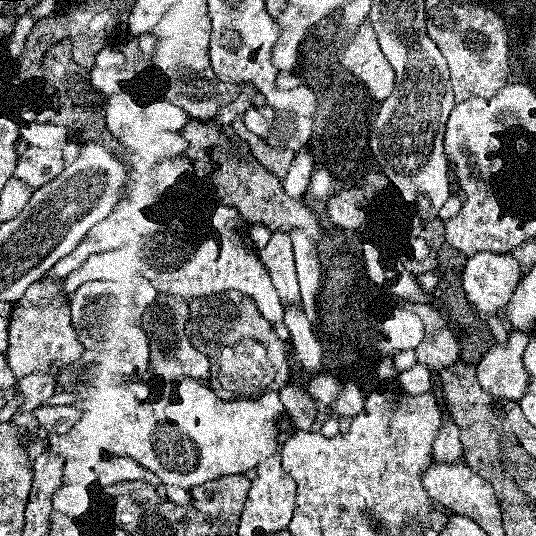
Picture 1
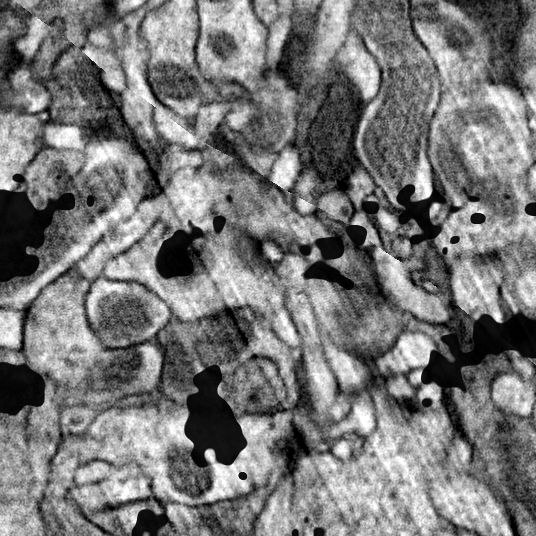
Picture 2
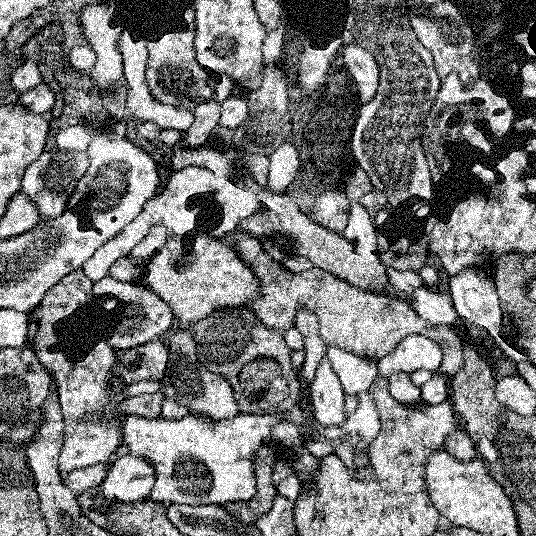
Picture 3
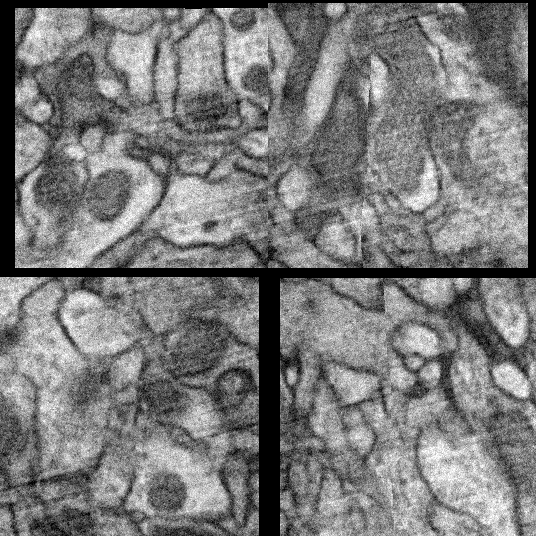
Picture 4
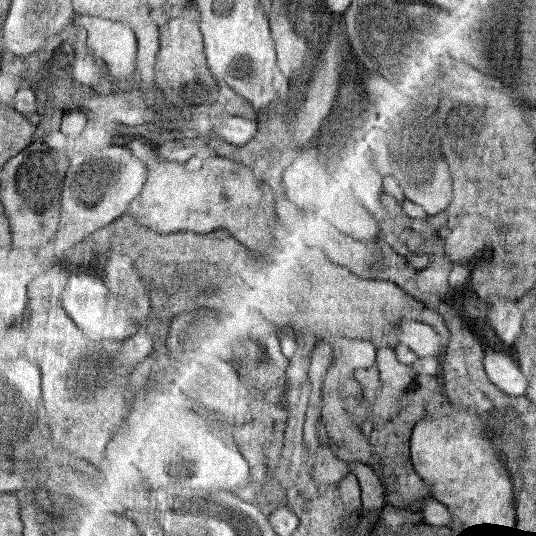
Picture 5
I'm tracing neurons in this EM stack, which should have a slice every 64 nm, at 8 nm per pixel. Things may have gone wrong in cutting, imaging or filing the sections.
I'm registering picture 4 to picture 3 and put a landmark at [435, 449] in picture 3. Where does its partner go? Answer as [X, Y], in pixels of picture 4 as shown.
[431, 434]

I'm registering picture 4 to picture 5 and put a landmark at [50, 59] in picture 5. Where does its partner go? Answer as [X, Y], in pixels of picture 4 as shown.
[70, 71]

